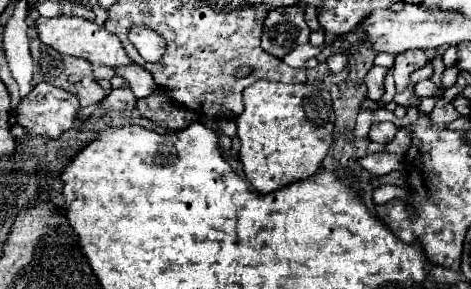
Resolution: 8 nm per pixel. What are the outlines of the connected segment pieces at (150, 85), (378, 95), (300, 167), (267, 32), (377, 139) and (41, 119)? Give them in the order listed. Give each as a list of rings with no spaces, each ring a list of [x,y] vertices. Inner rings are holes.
[[[130,63],[130,65],[124,65],[122,69],[114,69],[118,77],[126,79],[130,89],[134,91],[134,95],[140,99],[140,97],[148,97],[156,91],[156,83],[154,79],[150,77],[150,73],[146,73],[146,69],[142,69],[140,65],[136,63]]]
[[[372,67],[368,75],[364,77],[364,83],[368,87],[368,99],[380,101],[384,95],[384,77],[388,73],[388,67]]]
[[[258,81],[244,89],[244,113],[236,119],[242,143],[240,161],[252,187],[266,195],[312,177],[332,145],[334,109],[330,93],[314,85]]]
[[[304,7],[274,9],[264,21],[262,49],[278,59],[282,59],[290,49],[296,49],[302,43],[308,43],[310,29],[304,21]],[[298,11],[298,13],[296,13]]]
[[[386,121],[386,123],[372,125],[372,129],[370,129],[368,137],[370,137],[370,141],[374,141],[374,143],[390,143],[390,141],[394,139],[396,131],[398,131],[398,127],[396,127],[394,123]]]
[[[50,83],[36,85],[14,111],[14,123],[24,127],[30,135],[44,135],[58,139],[74,125],[80,109],[78,97]]]

